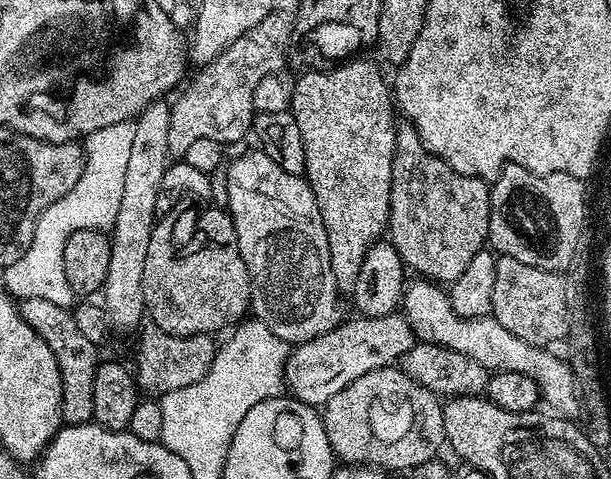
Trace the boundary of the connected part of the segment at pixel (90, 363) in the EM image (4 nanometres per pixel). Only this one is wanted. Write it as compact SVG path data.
M25 298L18 301L19 312L45 338L49 350L57 358L63 383L63 424L90 424L93 420L93 378L101 363L100 349L81 334L71 308L62 308L45 298Z

